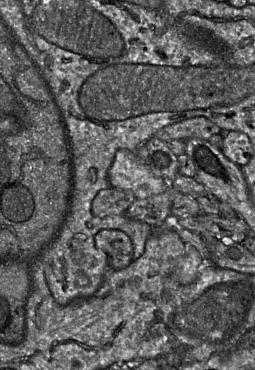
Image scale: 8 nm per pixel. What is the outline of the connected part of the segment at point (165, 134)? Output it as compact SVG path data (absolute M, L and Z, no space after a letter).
M194 117L160 128L154 136L168 142L172 139L188 140L199 138L209 140L222 129L206 117Z

